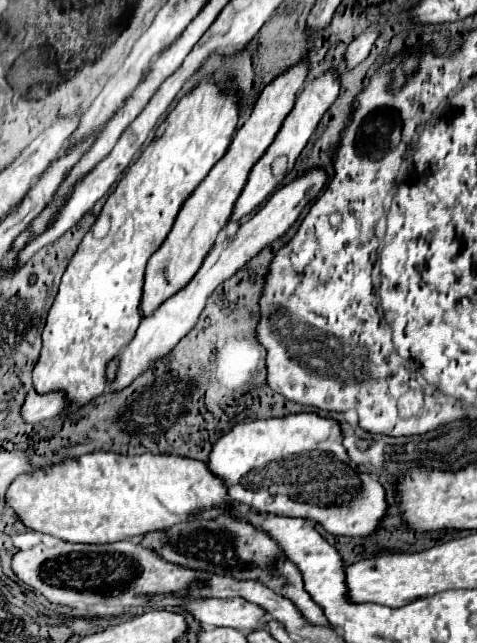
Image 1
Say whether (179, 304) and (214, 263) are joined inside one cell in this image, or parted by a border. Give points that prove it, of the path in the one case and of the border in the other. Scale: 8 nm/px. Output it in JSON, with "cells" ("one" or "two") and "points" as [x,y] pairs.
{"cells":"one","points":[[204,286]]}

